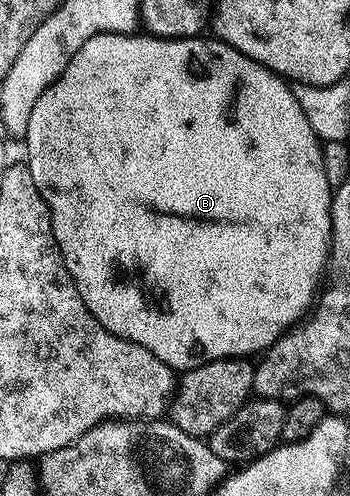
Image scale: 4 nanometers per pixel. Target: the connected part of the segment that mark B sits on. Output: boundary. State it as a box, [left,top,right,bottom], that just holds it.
[24,33,332,373]

